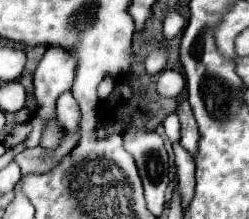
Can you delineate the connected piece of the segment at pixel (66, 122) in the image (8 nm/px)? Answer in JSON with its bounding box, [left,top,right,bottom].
[57,91,81,133]

